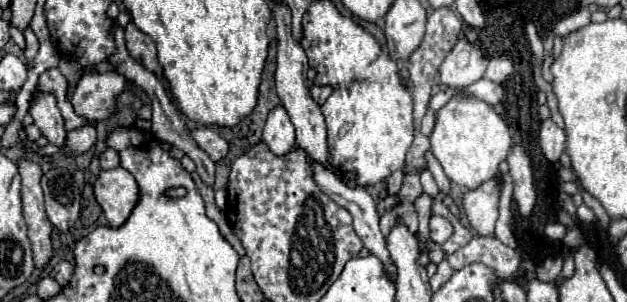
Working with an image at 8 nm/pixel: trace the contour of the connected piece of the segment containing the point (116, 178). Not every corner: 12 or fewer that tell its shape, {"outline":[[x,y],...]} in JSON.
{"outline":[[124,168],[102,170],[94,194],[112,228],[138,204]]}

